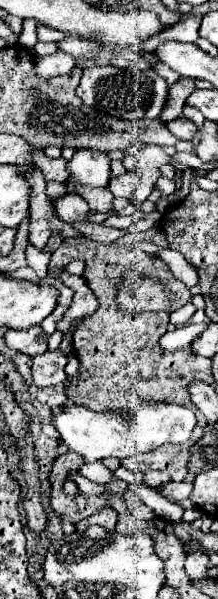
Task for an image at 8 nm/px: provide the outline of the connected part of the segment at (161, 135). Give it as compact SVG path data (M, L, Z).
M146 121L146 129L142 131L142 135L138 137L144 143L156 143L160 147L166 145L176 145L178 139L168 131L168 127L160 121Z

